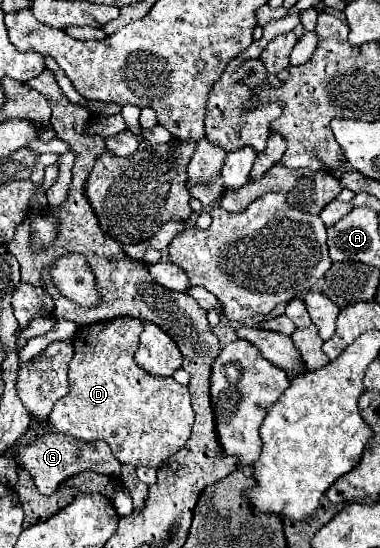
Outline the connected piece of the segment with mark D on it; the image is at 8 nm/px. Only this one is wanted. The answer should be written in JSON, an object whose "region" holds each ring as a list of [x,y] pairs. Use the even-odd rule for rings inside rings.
{"region":[[[116,317],[94,325],[80,327],[74,337],[74,357],[68,365],[70,393],[56,401],[52,413],[46,419],[44,431],[72,435],[82,441],[106,441],[120,463],[160,467],[160,463],[182,449],[190,437],[194,411],[190,405],[190,393],[186,385],[176,383],[172,377],[156,377],[140,369],[134,361],[134,353],[139,347],[139,337],[144,329],[144,321],[136,317]]]}

